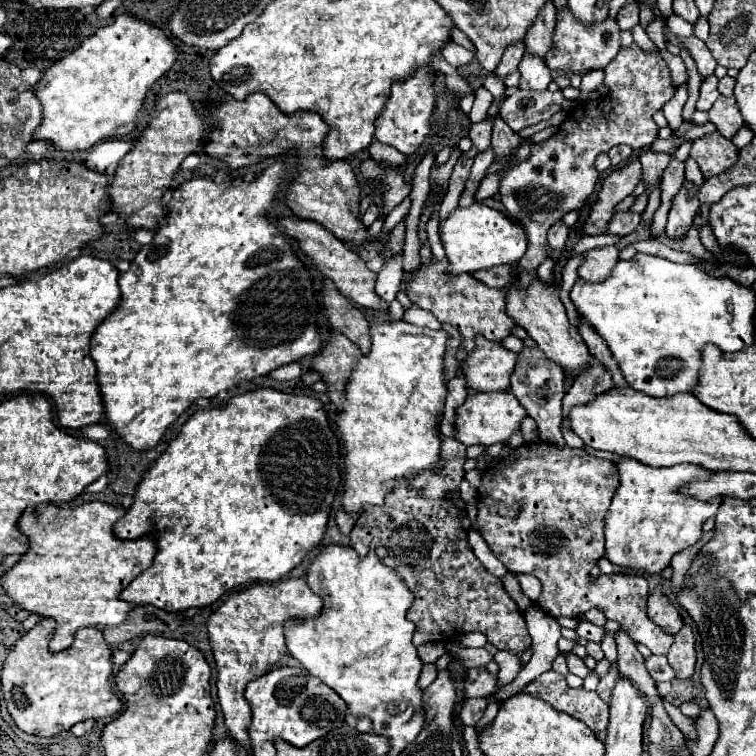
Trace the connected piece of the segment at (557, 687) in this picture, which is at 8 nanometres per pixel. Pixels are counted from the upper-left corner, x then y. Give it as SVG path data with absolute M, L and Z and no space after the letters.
M556 671L542 673L524 689L524 693L550 703L562 713L570 713L586 723L594 733L602 733L608 727L608 705L592 691L568 687L566 679Z

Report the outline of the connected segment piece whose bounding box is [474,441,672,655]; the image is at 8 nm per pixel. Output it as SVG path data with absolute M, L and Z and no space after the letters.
M544 441L524 443L514 451L514 461L492 463L482 475L482 483L478 489L478 515L474 525L492 549L492 553L504 563L508 571L528 573L540 579L542 595L538 599L538 605L552 617L580 617L588 609L596 607L604 611L606 619L618 621L636 643L646 645L656 655L666 655L672 645L672 637L666 635L646 615L648 583L642 575L628 575L624 572L601 574L598 581L590 581L592 565L604 555L604 515L610 507L610 501L618 485L618 469L614 463L606 459L596 459L582 449L554 447L552 443Z

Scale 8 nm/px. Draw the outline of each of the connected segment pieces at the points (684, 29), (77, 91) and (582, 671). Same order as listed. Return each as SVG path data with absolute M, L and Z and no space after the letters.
M672 15L672 17L668 17L668 31L672 31L674 35L680 35L680 37L690 37L692 35L692 23L688 23L688 21L684 21L684 19L680 19L680 17L676 17L676 15Z
M126 13L118 15L112 25L98 29L92 37L84 39L78 49L46 69L42 79L32 87L36 99L42 105L42 123L38 131L34 131L34 141L48 141L58 151L84 151L98 141L126 137L134 133L134 121L138 111L142 109L146 93L174 65L176 59L176 47L160 29Z
M568 653L566 661L568 661L568 669L570 669L570 673L574 673L574 675L578 675L578 677L582 677L582 679L590 673L590 669L588 669L588 667L582 663L582 659L576 657L574 653Z

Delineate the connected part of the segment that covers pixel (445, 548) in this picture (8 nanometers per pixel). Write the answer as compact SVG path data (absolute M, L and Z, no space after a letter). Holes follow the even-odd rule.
M442 437L440 443L440 461L434 471L424 471L418 477L410 481L396 481L392 493L384 499L382 507L372 507L366 505L364 511L360 513L352 533L350 533L350 547L356 549L358 555L368 553L370 537L378 537L376 543L376 555L378 559L396 569L402 577L402 581L408 585L408 589L414 595L414 603L406 617L416 625L412 643L418 647L422 643L430 641L444 641L452 635L462 635L468 631L480 631L486 635L488 643L492 643L500 651L510 651L510 653L524 653L530 647L530 635L526 629L526 621L514 601L510 601L508 593L504 591L504 585L498 577L488 573L482 563L476 559L468 545L468 535L460 525L460 509L454 507L452 501L446 501L446 491L456 491L458 485L462 483L464 477L464 461L466 461L466 447L458 443L452 437ZM412 481L432 481L430 485L422 485L420 489L414 489Z

